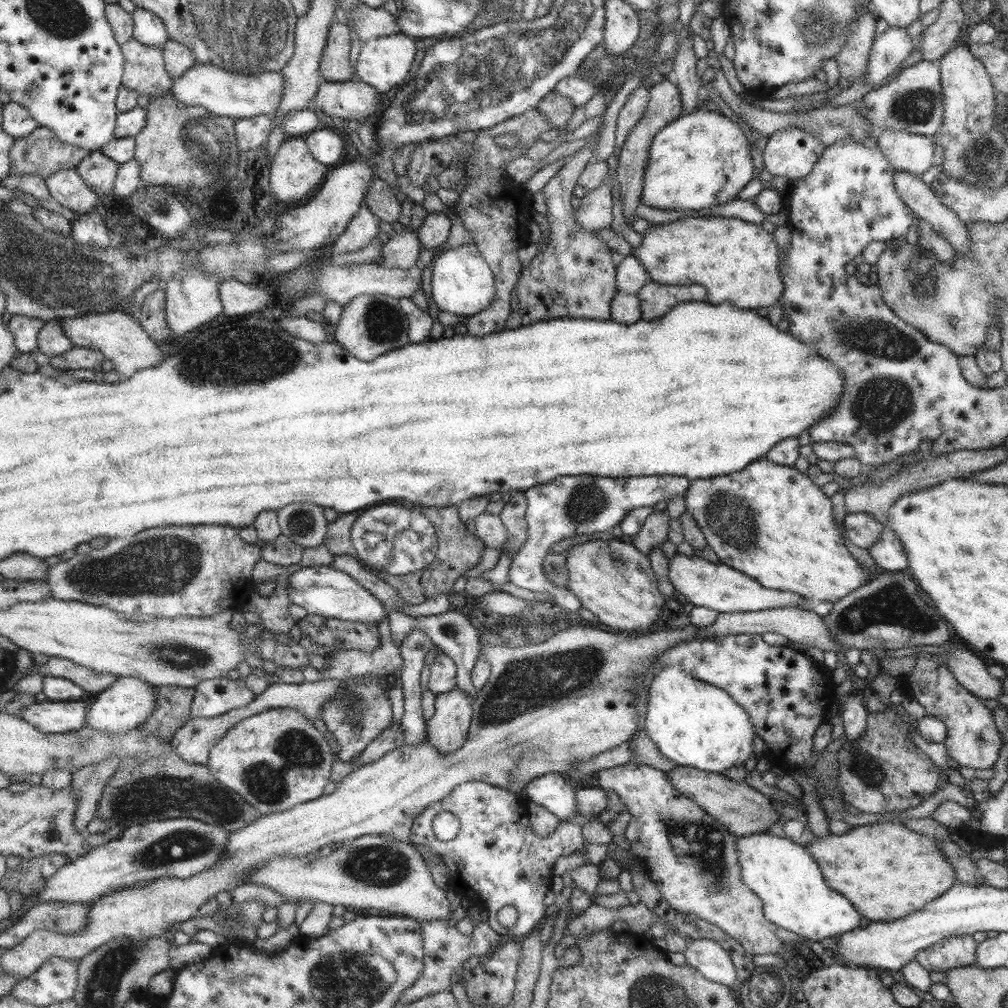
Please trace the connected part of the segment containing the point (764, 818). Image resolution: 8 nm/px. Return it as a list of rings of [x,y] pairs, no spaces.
[[[677,767],[667,771],[666,774],[679,794],[698,803],[711,818],[718,820],[725,830],[730,831],[737,839],[763,833],[778,819],[778,814],[771,808],[771,800],[749,787],[744,781],[730,781],[721,774],[703,772],[688,767]]]

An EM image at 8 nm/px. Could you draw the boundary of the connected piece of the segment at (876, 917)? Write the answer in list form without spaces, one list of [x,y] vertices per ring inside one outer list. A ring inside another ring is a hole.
[[[880,822],[851,827],[841,835],[828,833],[821,838],[811,839],[805,849],[821,867],[826,885],[839,894],[851,898],[857,911],[868,922],[897,921],[915,911],[921,910],[929,902],[942,897],[955,883],[954,870],[944,859],[943,853],[926,835],[921,835],[899,823]]]

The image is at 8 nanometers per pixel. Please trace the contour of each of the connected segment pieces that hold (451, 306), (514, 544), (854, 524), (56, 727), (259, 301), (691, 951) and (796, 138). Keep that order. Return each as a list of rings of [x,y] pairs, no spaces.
[[[474,243],[445,250],[433,261],[431,282],[431,298],[439,311],[444,310],[457,316],[471,316],[481,313],[494,300],[494,274],[487,267],[486,259],[481,255]]]
[[[513,492],[499,512],[501,524],[505,527],[506,537],[500,546],[500,552],[512,559],[522,548],[526,540],[526,497],[522,493]]]
[[[864,512],[846,514],[841,526],[849,542],[865,548],[878,540],[883,529],[878,519]]]
[[[79,702],[33,703],[21,709],[23,720],[37,726],[45,734],[65,734],[85,727],[90,704]]]
[[[234,279],[219,284],[219,298],[225,316],[239,316],[267,308],[267,298],[274,296],[264,290],[255,288],[253,284],[242,284]]]
[[[692,939],[682,950],[686,964],[695,967],[703,978],[711,979],[723,986],[737,982],[737,969],[731,962],[730,954],[719,943],[709,939]]]
[[[785,127],[768,137],[761,157],[770,175],[793,181],[807,177],[824,150],[825,144],[817,136],[797,127]]]

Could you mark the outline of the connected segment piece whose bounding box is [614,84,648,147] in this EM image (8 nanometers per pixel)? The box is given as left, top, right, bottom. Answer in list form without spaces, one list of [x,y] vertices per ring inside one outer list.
[[[644,84],[634,88],[627,95],[623,106],[617,112],[615,119],[615,146],[621,147],[636,122],[642,117],[643,109],[648,101],[648,89]]]

